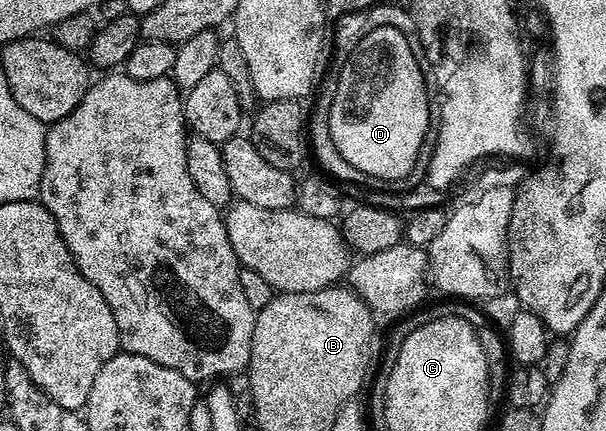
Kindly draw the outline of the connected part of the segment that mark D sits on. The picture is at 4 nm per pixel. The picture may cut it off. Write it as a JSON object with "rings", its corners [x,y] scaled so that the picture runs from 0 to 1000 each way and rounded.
{"rings":[[[637,58],[599,84],[596,100],[589,100],[584,118],[564,144],[566,151],[558,153],[556,211],[546,223],[543,258],[543,313],[556,350],[563,350],[563,369],[589,387],[589,397],[602,397],[606,411],[637,420],[662,415],[682,397],[695,341],[715,299],[715,234],[711,244],[705,227],[708,179],[698,172],[700,153],[680,88],[672,88],[667,77],[663,65]]]}

